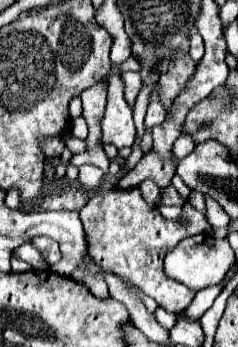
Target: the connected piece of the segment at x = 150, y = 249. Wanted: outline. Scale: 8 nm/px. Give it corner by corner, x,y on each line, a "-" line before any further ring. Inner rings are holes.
66,186
60,192
42,196
32,206
32,211
80,210
82,206
82,223
89,244
89,254
98,265
134,284
140,292
154,298
158,306
162,306
170,314
180,314
190,306
194,292
190,288
184,288
184,284
180,284
178,280
172,280
164,274
164,254
176,248
176,244
186,237
205,231
206,234
210,234
213,229
204,214
198,212
187,201
182,206
184,221
164,220
158,208
152,208
142,198
138,188
130,188
130,192
122,192
120,188
100,190
88,200
88,194
78,186

